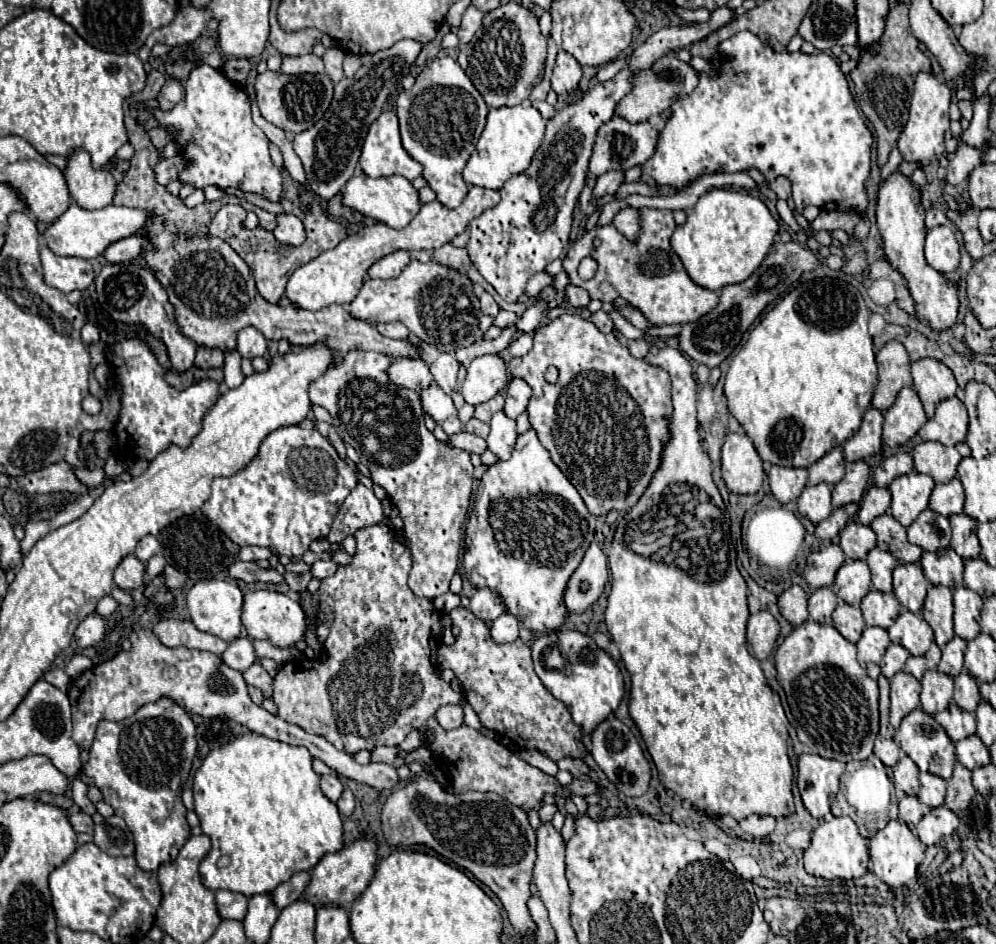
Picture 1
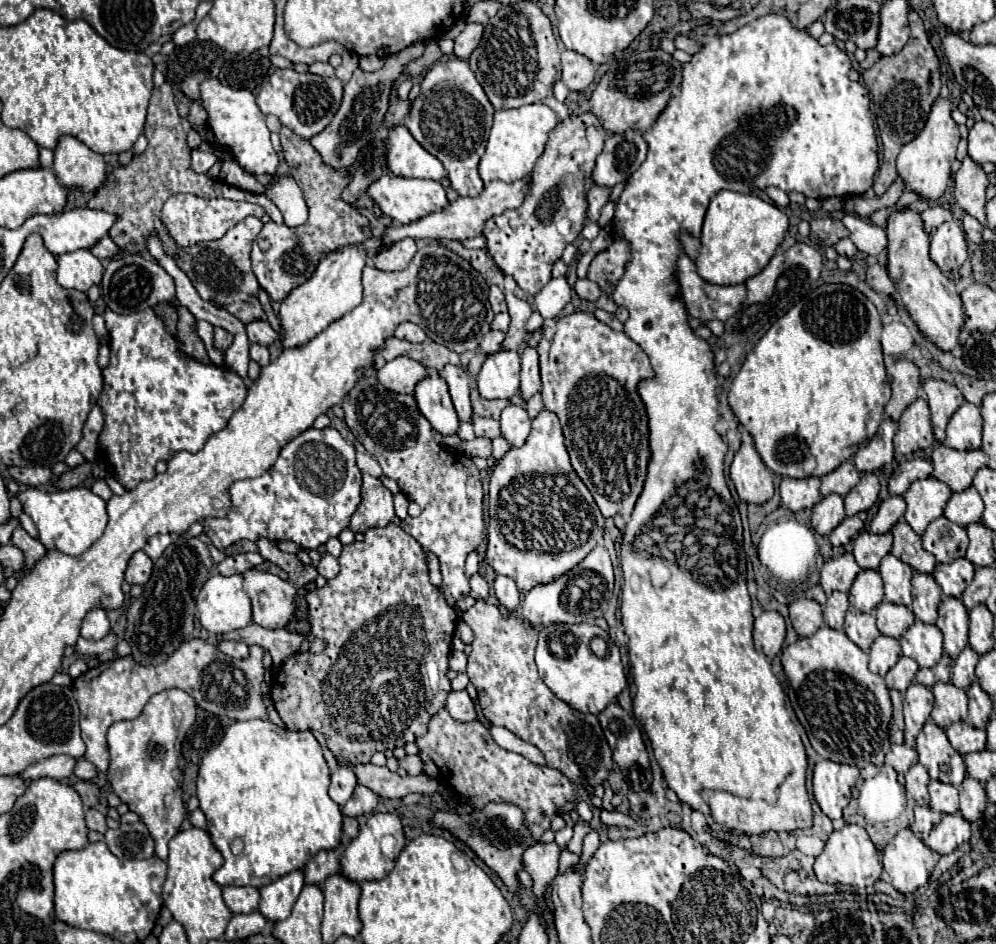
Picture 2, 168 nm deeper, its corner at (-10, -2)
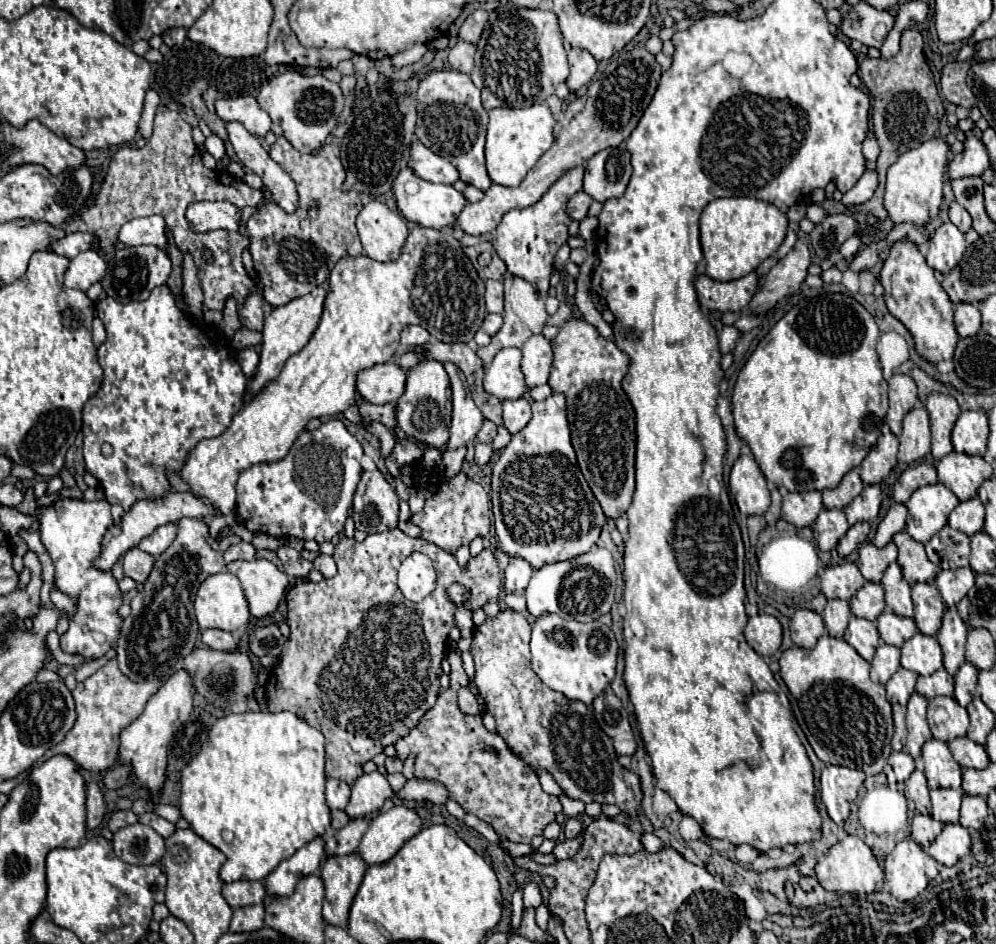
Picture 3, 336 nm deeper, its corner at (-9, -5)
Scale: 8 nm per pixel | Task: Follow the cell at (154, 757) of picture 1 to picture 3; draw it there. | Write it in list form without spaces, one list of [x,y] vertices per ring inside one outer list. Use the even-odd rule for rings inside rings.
[[[186,671],[174,673],[156,695],[150,697],[146,703],[142,715],[132,721],[122,733],[120,733],[120,751],[118,751],[118,763],[132,767],[132,785],[136,789],[148,789],[152,795],[160,793],[164,789],[166,781],[166,755],[168,745],[174,737],[174,729],[186,723],[193,711],[193,696],[195,688],[192,679]]]

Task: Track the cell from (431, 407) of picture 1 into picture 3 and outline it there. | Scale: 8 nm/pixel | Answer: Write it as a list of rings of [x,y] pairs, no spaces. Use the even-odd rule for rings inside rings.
[[[420,361],[416,367],[408,371],[406,391],[398,399],[398,429],[412,441],[420,441],[424,445],[432,445],[436,449],[444,449],[450,437],[450,421],[452,421],[452,393],[448,375],[438,361]]]

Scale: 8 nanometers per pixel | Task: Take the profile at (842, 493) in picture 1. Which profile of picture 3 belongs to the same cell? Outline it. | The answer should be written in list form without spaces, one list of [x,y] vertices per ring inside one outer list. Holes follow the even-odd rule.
[[[864,485],[862,493],[844,509],[848,523],[854,525],[858,521],[872,521],[878,517],[878,509],[882,503],[882,491],[878,485]]]

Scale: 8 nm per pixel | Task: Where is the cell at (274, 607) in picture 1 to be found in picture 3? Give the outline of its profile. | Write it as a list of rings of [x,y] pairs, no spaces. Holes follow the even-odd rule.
[[[266,559],[234,561],[228,565],[228,571],[240,579],[254,617],[272,615],[290,585],[288,575]]]

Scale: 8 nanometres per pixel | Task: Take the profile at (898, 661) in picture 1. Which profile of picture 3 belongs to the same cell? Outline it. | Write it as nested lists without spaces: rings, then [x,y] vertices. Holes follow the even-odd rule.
[[[900,667],[892,677],[890,681],[886,683],[886,691],[888,691],[888,701],[890,703],[902,703],[906,705],[910,695],[914,693],[914,685],[916,685],[916,673],[914,671],[908,671],[904,667]]]

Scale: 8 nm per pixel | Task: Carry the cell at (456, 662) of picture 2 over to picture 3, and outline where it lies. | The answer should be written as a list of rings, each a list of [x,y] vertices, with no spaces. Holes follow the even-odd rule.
[[[456,651],[448,653],[448,661],[452,667],[450,689],[440,693],[436,705],[422,717],[418,727],[396,743],[398,757],[406,759],[410,753],[416,753],[416,779],[440,781],[450,799],[466,813],[474,813],[490,823],[500,837],[512,843],[530,843],[532,837],[542,835],[544,827],[556,819],[562,805],[558,797],[546,795],[530,765],[512,753],[500,735],[492,735],[484,729],[480,715],[462,715],[462,711],[458,711],[456,693],[466,685],[468,677]]]

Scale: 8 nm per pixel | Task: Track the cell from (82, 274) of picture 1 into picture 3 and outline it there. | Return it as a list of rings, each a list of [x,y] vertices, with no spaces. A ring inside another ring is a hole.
[[[82,251],[82,255],[76,255],[70,259],[70,265],[64,275],[64,285],[80,291],[88,291],[88,287],[96,281],[100,281],[106,273],[106,261],[96,251]]]

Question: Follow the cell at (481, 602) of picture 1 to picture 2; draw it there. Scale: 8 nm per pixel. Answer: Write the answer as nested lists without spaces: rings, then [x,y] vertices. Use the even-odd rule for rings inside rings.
[[[497,576],[495,582],[493,582],[493,588],[495,588],[495,594],[497,594],[499,602],[501,602],[507,610],[515,612],[515,608],[519,606],[519,596],[521,596],[515,580],[511,580],[509,576]]]

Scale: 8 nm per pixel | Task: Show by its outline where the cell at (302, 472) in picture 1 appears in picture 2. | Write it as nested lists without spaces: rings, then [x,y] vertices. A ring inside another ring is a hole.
[[[333,426],[323,430],[309,428],[283,446],[277,462],[263,474],[251,480],[239,480],[231,486],[231,510],[223,518],[207,518],[203,522],[205,534],[215,544],[215,548],[225,550],[241,540],[257,540],[265,536],[273,542],[293,540],[303,550],[313,550],[325,544],[329,538],[339,536],[343,528],[349,526],[349,518],[361,500],[361,470],[355,464],[355,448],[349,444]]]

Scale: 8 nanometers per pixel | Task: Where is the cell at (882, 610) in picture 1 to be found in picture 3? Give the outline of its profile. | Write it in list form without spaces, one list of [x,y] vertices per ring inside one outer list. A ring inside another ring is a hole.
[[[886,609],[886,611],[878,617],[876,627],[878,627],[880,639],[882,639],[884,643],[896,645],[896,647],[902,647],[902,643],[904,643],[906,639],[910,639],[910,637],[918,631],[914,619],[896,615],[896,613],[892,613],[890,609]]]

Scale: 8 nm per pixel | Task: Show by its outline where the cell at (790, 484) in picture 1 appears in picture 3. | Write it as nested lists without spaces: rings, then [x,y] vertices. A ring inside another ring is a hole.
[[[808,491],[808,493],[784,493],[782,497],[782,515],[796,527],[810,527],[814,525],[818,513],[822,509],[822,493]]]

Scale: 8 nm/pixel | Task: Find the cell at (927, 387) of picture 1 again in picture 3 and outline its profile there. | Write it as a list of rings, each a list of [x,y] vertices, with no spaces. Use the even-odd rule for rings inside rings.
[[[930,393],[926,397],[926,409],[932,423],[932,455],[938,461],[954,449],[950,441],[950,431],[960,415],[960,407],[952,395]]]

